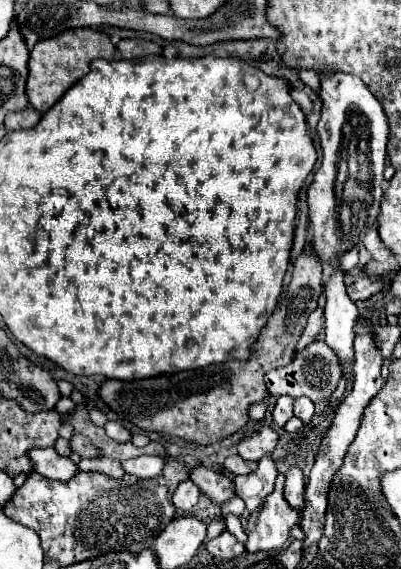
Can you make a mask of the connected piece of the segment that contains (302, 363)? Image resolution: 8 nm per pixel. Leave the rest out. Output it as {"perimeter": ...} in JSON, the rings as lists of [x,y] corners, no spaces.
{"perimeter":[[[313,341],[309,343],[303,351],[297,353],[295,361],[287,367],[281,369],[273,369],[269,371],[269,375],[265,375],[265,383],[271,395],[289,395],[289,397],[309,397],[313,403],[323,403],[327,401],[327,397],[333,393],[333,389],[337,387],[337,381],[341,379],[339,373],[339,365],[337,365],[337,357],[335,353],[325,345],[325,341]]]}

